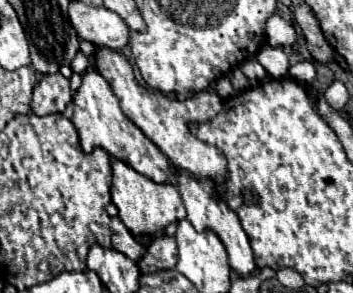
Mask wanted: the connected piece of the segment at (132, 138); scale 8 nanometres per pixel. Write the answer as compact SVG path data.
M86 72L82 76L80 88L74 92L74 116L72 124L78 130L80 144L84 152L92 152L94 148L104 148L110 156L126 162L136 172L148 176L154 182L170 182L170 174L166 176L166 170L170 170L170 160L150 142L142 130L126 118L126 114L120 108L118 98L114 96L108 82L98 72Z

